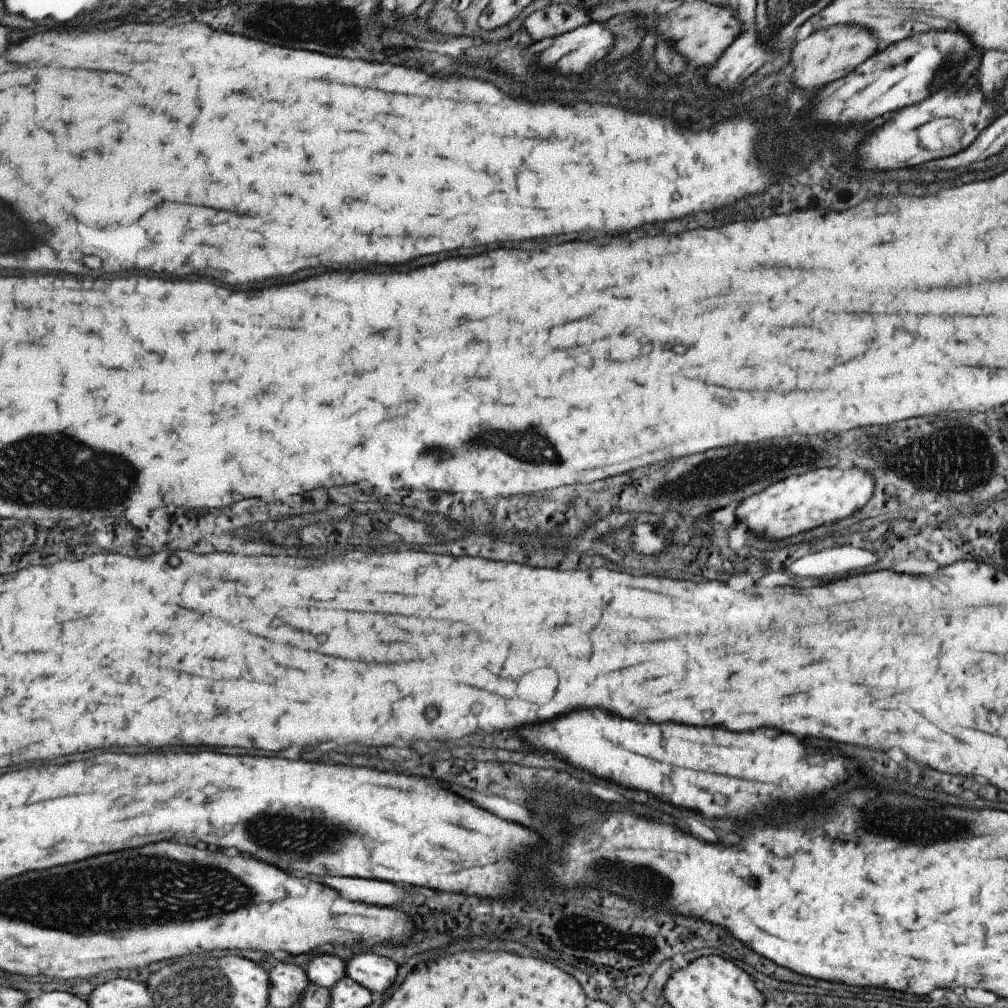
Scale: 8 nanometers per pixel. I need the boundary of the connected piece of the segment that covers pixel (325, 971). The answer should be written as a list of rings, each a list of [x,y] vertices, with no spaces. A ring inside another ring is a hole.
[[[334,955],[311,957],[304,971],[311,983],[327,990],[341,977],[345,977],[344,962]]]

